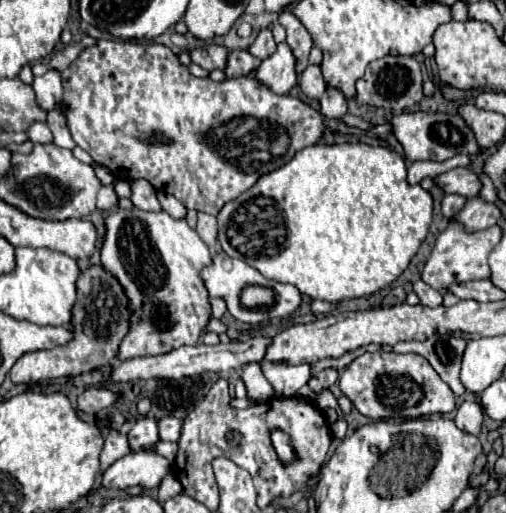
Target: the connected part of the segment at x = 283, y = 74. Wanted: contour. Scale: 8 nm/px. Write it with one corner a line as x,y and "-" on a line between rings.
279,44
277,52
261,62
261,66
257,68
257,80
273,88
273,92
277,94
287,94
297,86
297,58
289,44

